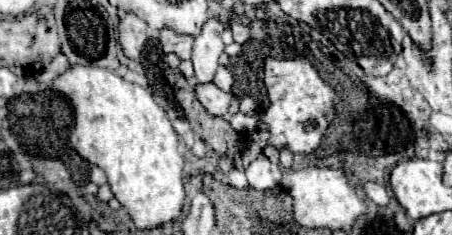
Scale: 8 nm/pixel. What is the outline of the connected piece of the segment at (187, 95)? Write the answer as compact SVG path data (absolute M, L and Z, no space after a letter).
M167 69L165 77L169 85L175 91L175 99L179 101L185 119L193 127L197 135L217 153L225 157L235 157L241 151L241 137L239 133L223 119L223 117L213 117L209 115L201 103L195 97L195 89L191 83L181 75L179 69Z

